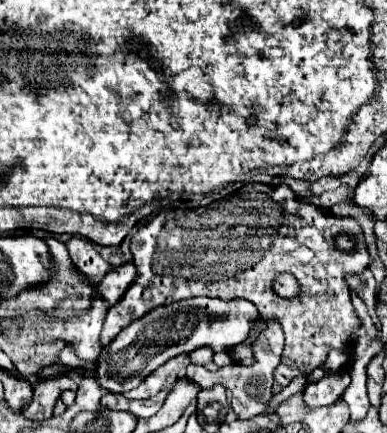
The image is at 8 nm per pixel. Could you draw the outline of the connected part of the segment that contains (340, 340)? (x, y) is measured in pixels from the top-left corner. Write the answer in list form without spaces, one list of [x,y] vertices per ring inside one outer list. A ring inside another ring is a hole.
[[[292,191],[288,193],[288,201],[284,201],[284,205],[272,201],[268,195],[254,195],[252,199],[244,199],[244,197],[222,199],[222,201],[218,201],[218,207],[158,213],[146,225],[138,227],[138,231],[132,237],[130,249],[134,255],[134,265],[138,267],[138,283],[134,283],[130,287],[130,291],[126,291],[126,295],[116,303],[116,307],[114,305],[110,307],[104,329],[102,329],[102,337],[100,337],[102,347],[106,343],[110,343],[110,339],[114,339],[114,335],[118,335],[118,331],[122,331],[122,327],[126,327],[126,323],[142,317],[146,311],[150,311],[162,303],[168,303],[170,299],[176,301],[176,299],[192,297],[194,287],[200,291],[200,295],[204,293],[204,297],[220,298],[225,301],[236,298],[248,299],[248,301],[256,303],[256,307],[258,307],[256,326],[253,327],[248,339],[242,345],[228,349],[226,353],[232,357],[234,363],[240,363],[240,365],[254,363],[254,357],[250,355],[250,340],[256,338],[264,330],[265,320],[268,318],[280,319],[280,323],[284,327],[284,335],[286,335],[286,345],[284,345],[284,355],[282,355],[282,373],[276,375],[278,383],[274,383],[274,393],[278,393],[294,377],[298,377],[298,375],[306,377],[318,365],[324,365],[328,359],[328,353],[332,349],[348,351],[348,347],[350,347],[348,343],[352,341],[350,335],[356,329],[360,329],[360,319],[358,319],[356,309],[348,295],[346,275],[358,275],[370,263],[370,255],[364,245],[362,229],[354,219],[340,219],[340,217],[324,213],[322,209],[318,209],[314,205],[296,201]],[[342,233],[346,233],[354,239],[352,253],[344,253],[336,247],[336,237]],[[284,271],[294,273],[302,285],[302,293],[294,299],[280,299],[272,291],[272,281],[276,279],[278,273],[284,273]],[[214,279],[220,281],[222,297],[212,295],[214,283],[210,283],[210,281],[214,281]]]

